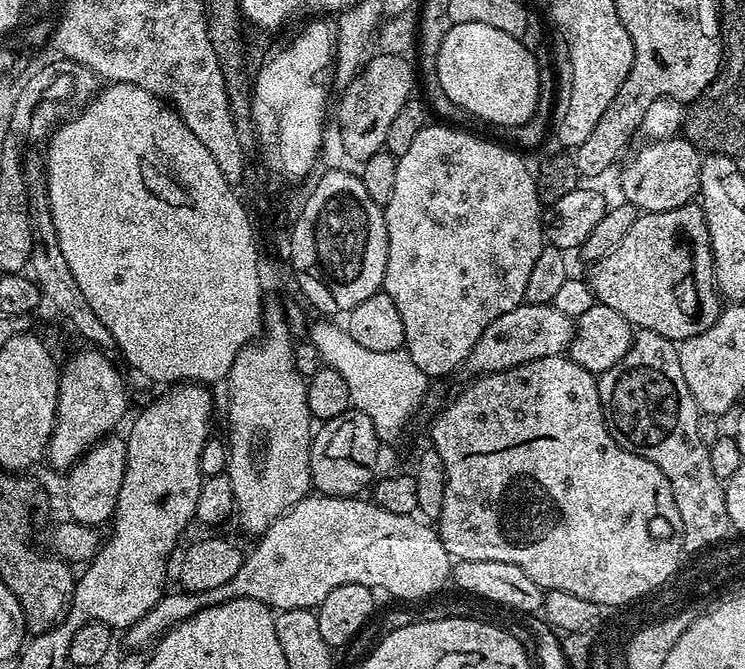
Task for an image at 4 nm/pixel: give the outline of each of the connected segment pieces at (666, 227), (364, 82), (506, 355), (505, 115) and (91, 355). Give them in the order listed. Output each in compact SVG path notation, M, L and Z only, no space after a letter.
M693 202L678 206L678 210L662 210L637 215L634 226L626 230L626 238L600 260L591 261L592 268L586 273L588 285L597 301L610 310L618 310L629 324L645 332L662 334L662 338L679 342L710 330L722 311L722 297L716 286L716 275L712 265L710 234L706 226L704 209Z
M374 55L360 68L356 76L340 92L340 105L335 105L334 121L341 127L342 152L355 162L370 158L388 143L390 122L398 118L398 110L413 95L412 83L418 80L413 65L402 56Z
M522 303L510 310L510 314L494 318L494 322L490 322L486 330L482 330L482 338L478 338L478 342L474 342L474 350L470 350L466 368L472 374L501 372L522 366L526 362L534 362L538 358L567 353L573 331L573 317L554 310L551 304Z
M482 22L452 25L438 48L437 74L438 82L447 97L458 107L464 108L469 117L477 116L478 119L489 120L492 124L515 126L526 123L530 114L534 114L534 106L538 106L541 78L533 49L527 48L519 38L505 34L494 26L485 26Z
M84 346L60 368L58 406L52 437L46 453L47 463L67 470L88 451L92 445L103 440L124 416L128 408L128 392L118 369L112 365L111 355L97 347Z

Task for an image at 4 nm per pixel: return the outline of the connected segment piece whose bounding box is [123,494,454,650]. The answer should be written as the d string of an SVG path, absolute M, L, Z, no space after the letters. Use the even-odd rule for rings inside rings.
M319 494L304 497L261 533L258 544L245 555L238 574L229 582L204 592L164 593L150 611L125 629L126 648L143 649L186 617L238 597L260 601L275 611L315 609L327 594L346 584L380 588L396 598L414 600L449 583L454 567L452 557L431 525L415 515L392 514L379 503L360 499L364 498Z

